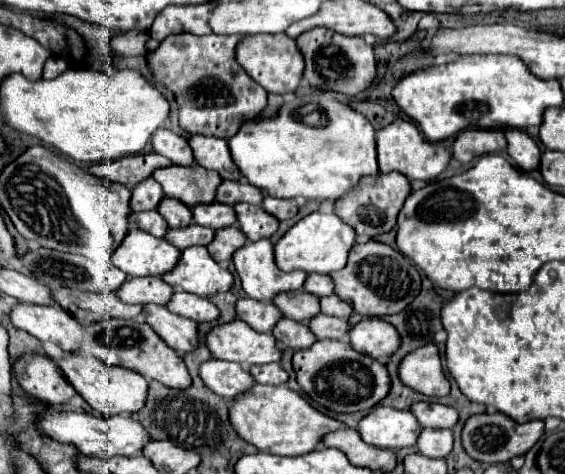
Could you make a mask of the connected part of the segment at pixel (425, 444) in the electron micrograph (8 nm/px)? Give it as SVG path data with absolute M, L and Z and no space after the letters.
M422 429L420 441L416 445L426 457L446 457L454 445L452 429Z

